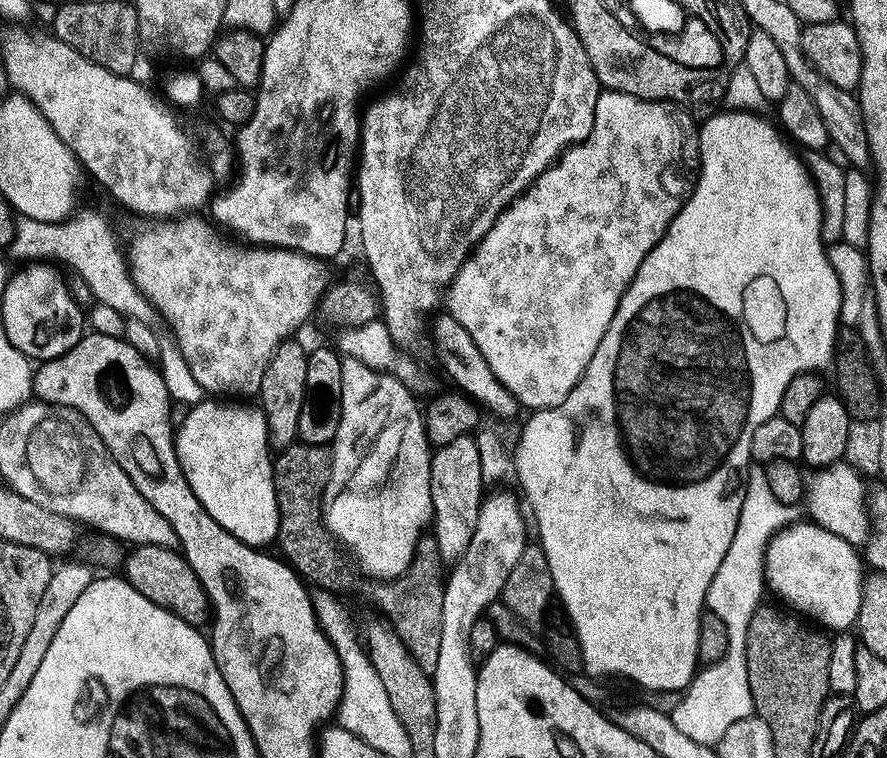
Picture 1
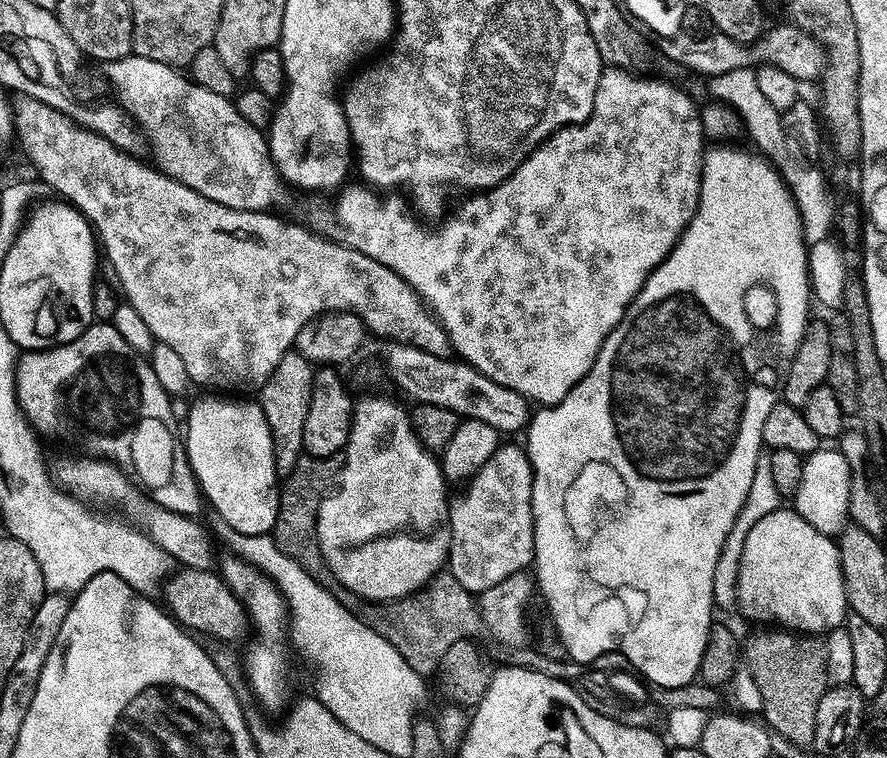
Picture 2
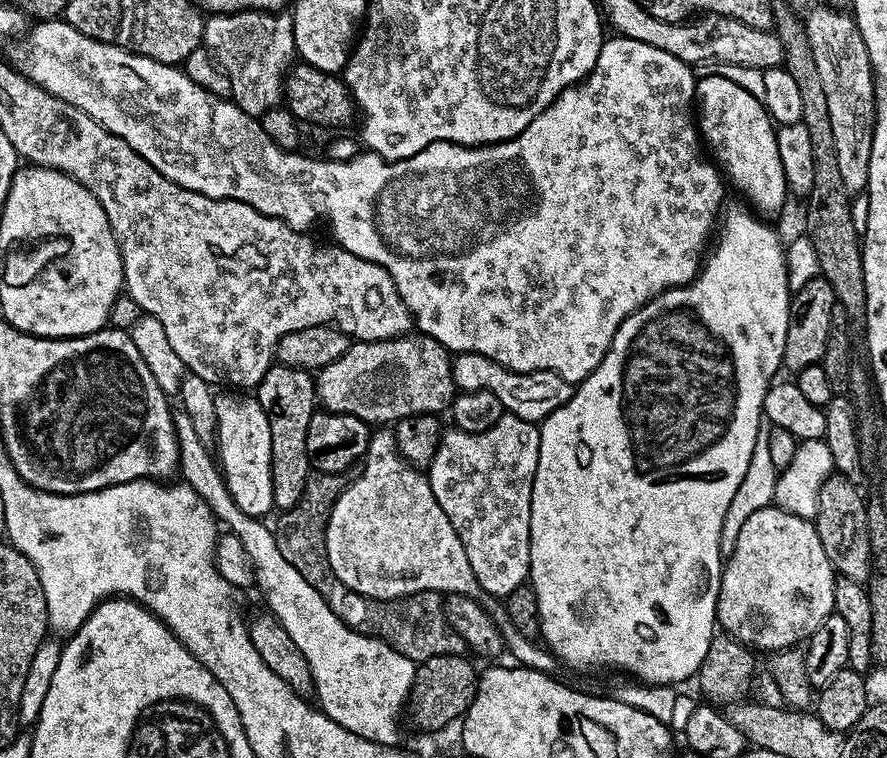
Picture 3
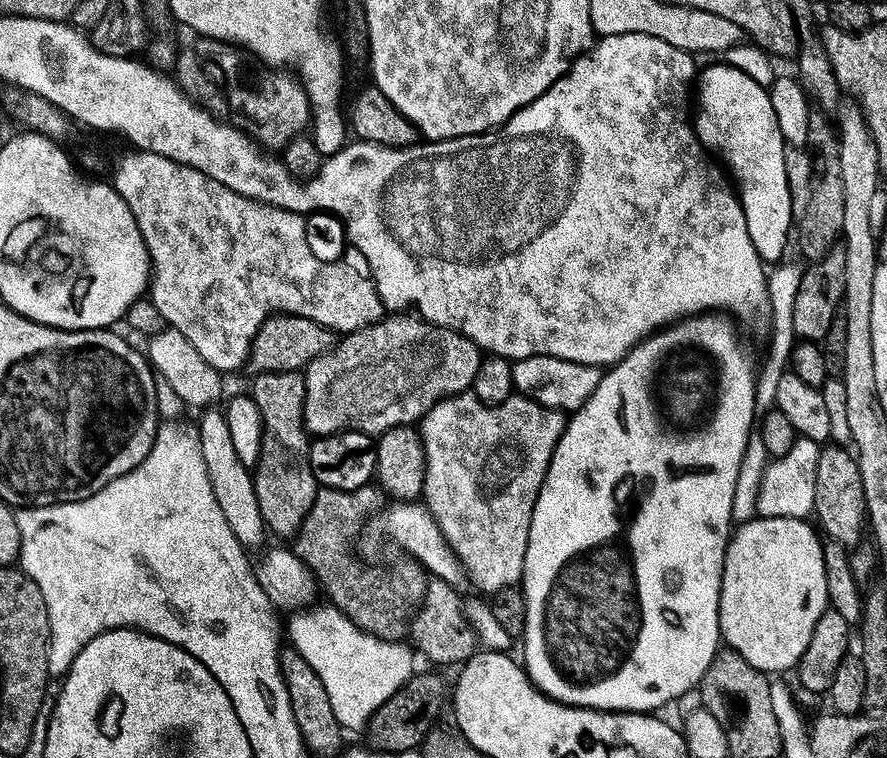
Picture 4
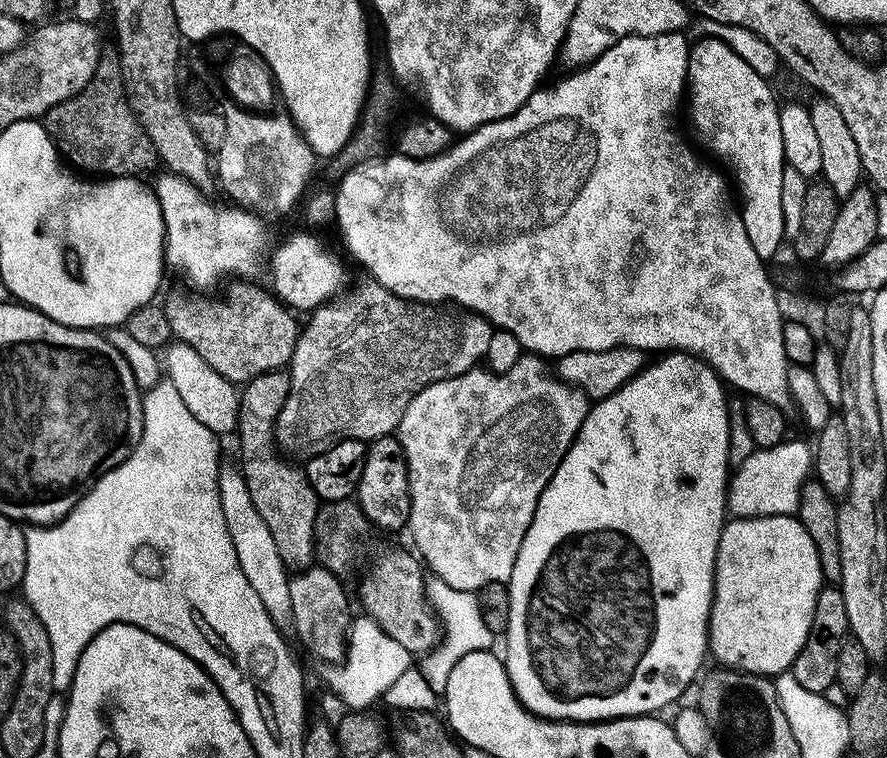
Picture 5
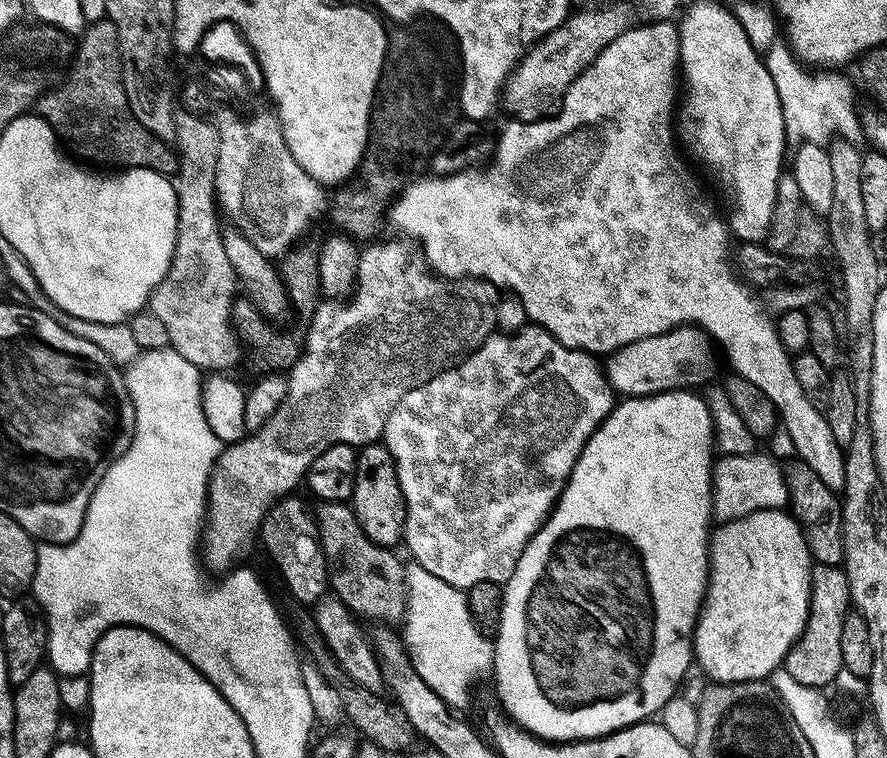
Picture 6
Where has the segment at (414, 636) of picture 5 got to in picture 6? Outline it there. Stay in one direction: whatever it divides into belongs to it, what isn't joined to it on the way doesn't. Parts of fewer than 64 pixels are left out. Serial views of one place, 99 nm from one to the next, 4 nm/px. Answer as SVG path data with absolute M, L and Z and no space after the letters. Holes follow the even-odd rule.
M321 501L315 509L314 519L317 525L317 535L328 562L328 580L331 591L335 597L345 604L347 609L357 617L370 618L372 622L385 625L399 623L404 617L407 608L407 588L405 586L405 565L401 564L396 552L389 548L380 547L370 542L365 532L358 526L357 516L353 513L351 505L347 503L330 503Z

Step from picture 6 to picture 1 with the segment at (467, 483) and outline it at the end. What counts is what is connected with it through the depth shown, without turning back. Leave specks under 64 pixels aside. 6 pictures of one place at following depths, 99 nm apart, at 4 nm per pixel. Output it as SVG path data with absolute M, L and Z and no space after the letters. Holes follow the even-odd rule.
M496 492L493 496L488 494L483 497L473 537L460 560L455 562L451 569L452 577L447 577L444 586L442 642L438 652L466 652L473 655L472 631L468 624L474 626L474 622L485 615L490 604L501 599L506 578L510 578L510 570L518 566L522 550L530 543L530 528L524 525L526 512L521 501L517 500L508 492Z

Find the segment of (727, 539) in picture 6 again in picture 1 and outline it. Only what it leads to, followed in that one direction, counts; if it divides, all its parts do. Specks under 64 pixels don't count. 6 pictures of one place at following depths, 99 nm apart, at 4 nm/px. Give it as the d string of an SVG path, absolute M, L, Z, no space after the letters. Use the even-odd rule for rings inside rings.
M807 523L789 524L768 543L764 551L764 582L767 591L781 596L789 609L825 629L851 629L858 618L866 577L861 553L857 545L838 538L838 534L830 534L830 530L820 524Z

